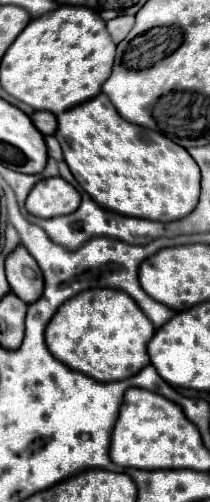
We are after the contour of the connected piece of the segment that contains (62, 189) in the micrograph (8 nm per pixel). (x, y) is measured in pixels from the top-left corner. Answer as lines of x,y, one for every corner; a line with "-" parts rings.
62,177
42,179
30,191
26,199
28,213
36,217
58,217
74,213
80,205
80,193

